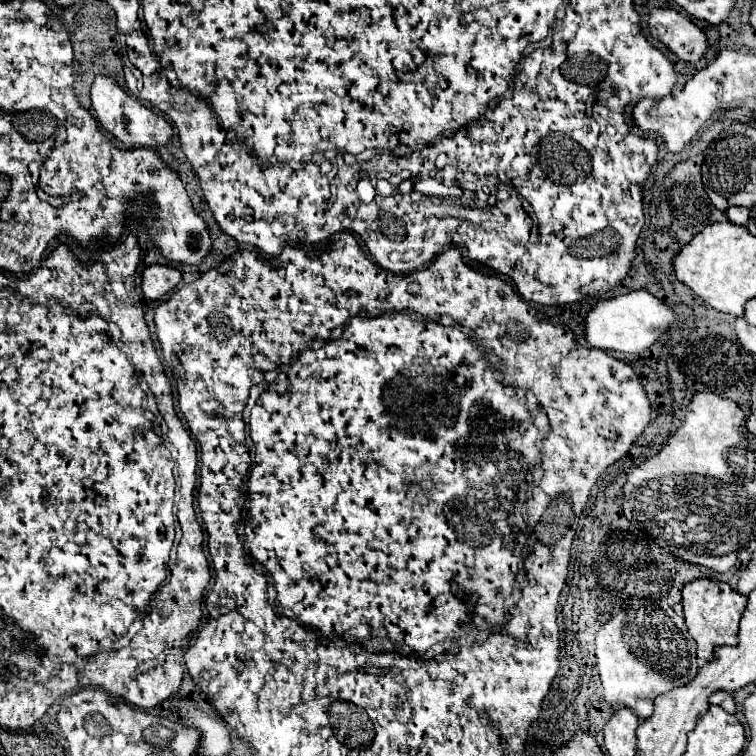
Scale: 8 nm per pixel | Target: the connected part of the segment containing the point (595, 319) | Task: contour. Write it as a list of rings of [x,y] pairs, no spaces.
[[[647,290],[629,292],[615,296],[611,300],[599,302],[585,318],[587,326],[587,342],[593,348],[601,350],[615,350],[627,354],[641,354],[649,350],[661,334],[665,334],[677,322],[677,314],[659,298],[655,298]]]

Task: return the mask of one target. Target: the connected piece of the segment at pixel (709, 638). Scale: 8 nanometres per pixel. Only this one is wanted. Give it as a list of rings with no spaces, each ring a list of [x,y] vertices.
[[[693,580],[683,588],[683,610],[689,634],[697,642],[697,656],[703,660],[715,658],[715,648],[739,644],[739,620],[741,610],[747,606],[747,596],[735,592],[725,582],[715,580]]]

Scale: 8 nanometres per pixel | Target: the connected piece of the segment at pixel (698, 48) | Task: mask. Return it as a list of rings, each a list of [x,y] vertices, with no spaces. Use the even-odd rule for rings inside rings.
[[[673,8],[653,10],[649,26],[651,34],[685,62],[699,62],[709,50],[707,34],[689,16]]]

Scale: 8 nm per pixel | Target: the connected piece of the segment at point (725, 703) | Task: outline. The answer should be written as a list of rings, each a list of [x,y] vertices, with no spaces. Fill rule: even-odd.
[[[713,692],[709,696],[709,702],[711,704],[719,704],[727,712],[735,712],[735,702],[733,702],[733,694],[731,692]]]

